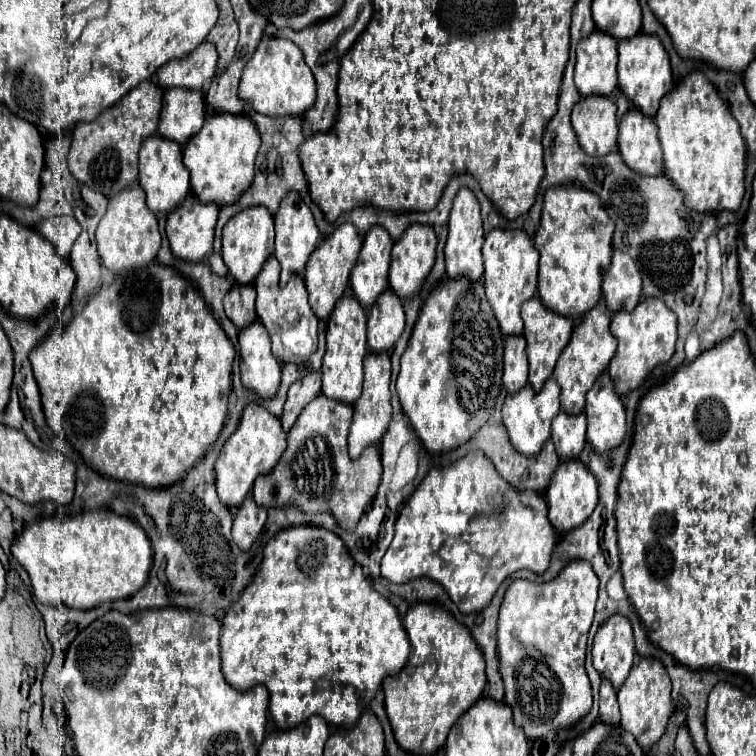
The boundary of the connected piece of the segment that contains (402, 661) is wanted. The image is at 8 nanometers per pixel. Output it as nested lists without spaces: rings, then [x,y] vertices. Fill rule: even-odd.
[[[294,525],[294,527],[288,527],[288,529],[282,529],[278,531],[264,547],[264,557],[262,557],[262,563],[254,575],[254,581],[242,591],[238,603],[234,603],[224,619],[222,619],[222,637],[220,637],[220,645],[222,645],[222,673],[226,677],[226,681],[238,689],[238,691],[246,691],[258,683],[266,685],[268,693],[270,693],[270,713],[276,721],[276,725],[280,729],[292,729],[296,727],[300,721],[304,721],[308,717],[306,709],[308,709],[308,703],[312,703],[314,697],[318,697],[320,693],[330,699],[332,695],[326,691],[326,685],[328,683],[338,683],[340,685],[340,693],[342,695],[336,695],[336,697],[342,697],[344,701],[348,701],[350,705],[350,715],[352,715],[352,721],[354,721],[354,709],[356,709],[356,715],[362,713],[368,703],[372,701],[372,697],[376,695],[378,687],[382,685],[384,677],[388,675],[394,675],[402,669],[402,665],[406,665],[408,661],[408,653],[410,653],[410,643],[408,643],[408,637],[406,637],[406,629],[402,625],[402,619],[396,611],[396,607],[386,599],[382,597],[376,589],[372,589],[368,577],[364,575],[362,567],[352,559],[352,555],[348,553],[348,549],[344,547],[342,539],[332,533],[332,531],[326,531],[324,527],[318,527],[318,525]]]

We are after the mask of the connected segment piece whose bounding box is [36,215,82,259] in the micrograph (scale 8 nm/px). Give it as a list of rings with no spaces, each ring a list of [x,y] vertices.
[[[64,215],[44,219],[36,225],[36,229],[42,237],[46,237],[54,245],[58,255],[64,259],[68,259],[68,253],[76,241],[76,237],[82,231],[80,223],[74,217],[64,217]]]

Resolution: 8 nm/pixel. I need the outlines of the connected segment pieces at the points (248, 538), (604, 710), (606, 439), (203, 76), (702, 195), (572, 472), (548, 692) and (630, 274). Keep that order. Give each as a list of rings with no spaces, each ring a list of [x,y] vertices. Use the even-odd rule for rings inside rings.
[[[248,495],[244,503],[238,507],[232,527],[232,539],[240,549],[250,549],[260,531],[266,525],[266,507],[258,507]]]
[[[602,677],[602,685],[600,685],[600,719],[608,721],[612,725],[620,723],[616,691],[614,691],[612,683],[606,677]]]
[[[604,371],[594,387],[586,395],[586,417],[588,417],[588,441],[596,453],[604,453],[620,445],[626,433],[624,405],[614,391],[612,379]]]
[[[204,41],[200,43],[188,57],[172,59],[164,69],[158,69],[160,87],[186,87],[186,89],[202,89],[204,83],[212,79],[216,73],[216,45]]]
[[[692,71],[678,83],[664,101],[654,117],[658,127],[658,137],[664,151],[664,175],[674,181],[674,185],[684,193],[688,209],[700,213],[716,211],[736,211],[744,197],[744,169],[746,169],[746,145],[740,135],[738,121],[732,117],[728,105],[720,99],[716,87],[700,73]]]
[[[578,459],[560,461],[560,465],[556,467],[556,471],[550,479],[550,485],[546,489],[546,501],[548,501],[548,521],[552,523],[552,527],[558,533],[568,533],[568,531],[580,527],[582,521],[586,521],[590,517],[590,513],[594,511],[596,501],[598,501],[596,479],[588,471],[588,467],[584,463],[580,463]]]
[[[570,561],[556,579],[548,583],[532,583],[516,579],[504,593],[498,617],[498,659],[500,675],[504,677],[504,703],[514,711],[514,723],[526,733],[528,739],[542,737],[552,729],[574,725],[592,707],[592,689],[584,669],[586,639],[594,619],[598,599],[598,577],[588,561]]]
[[[614,251],[612,263],[604,269],[602,295],[612,311],[630,311],[636,307],[642,291],[642,279],[638,265],[624,251]]]

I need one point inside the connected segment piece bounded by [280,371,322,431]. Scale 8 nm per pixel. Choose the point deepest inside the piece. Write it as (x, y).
(300, 393)

